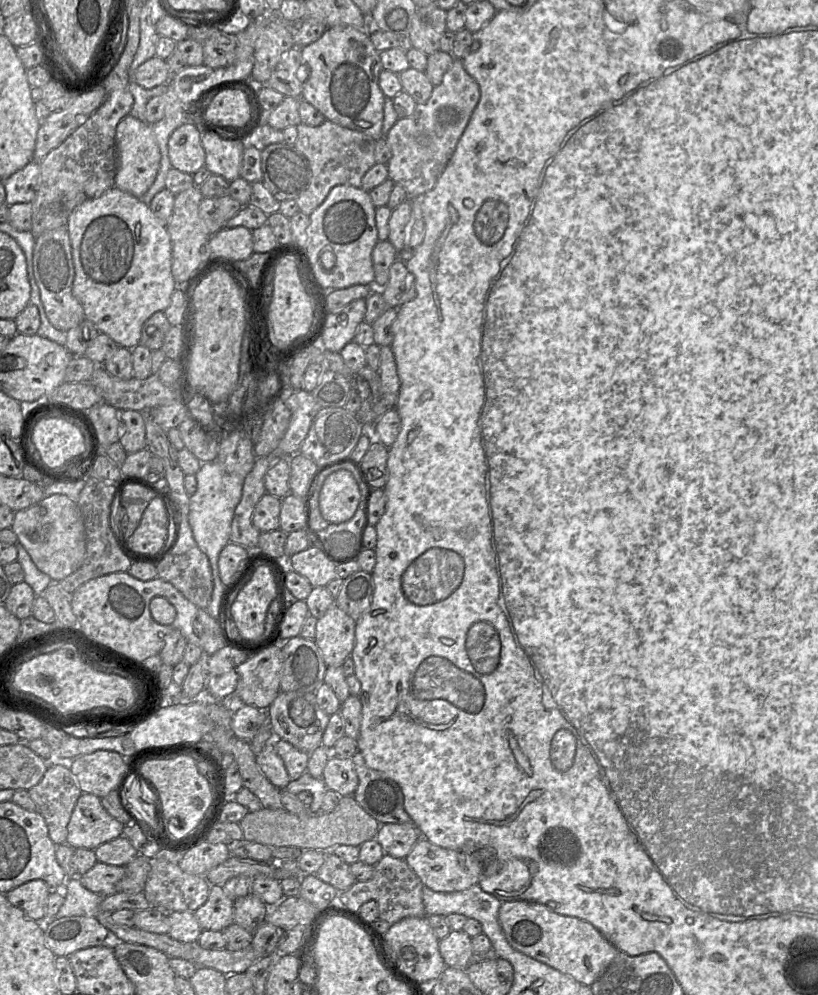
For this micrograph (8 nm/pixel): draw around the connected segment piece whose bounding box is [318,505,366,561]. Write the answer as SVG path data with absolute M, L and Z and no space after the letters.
M361 505L346 522L318 525L323 539L323 551L340 561L354 557L360 548L360 538L365 523L366 510L365 506Z

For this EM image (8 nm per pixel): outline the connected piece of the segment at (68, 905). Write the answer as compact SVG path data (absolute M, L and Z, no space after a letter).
M70 877L66 881L66 897L64 904L55 916L85 915L102 916L100 903L103 896L88 890L80 881L80 877Z

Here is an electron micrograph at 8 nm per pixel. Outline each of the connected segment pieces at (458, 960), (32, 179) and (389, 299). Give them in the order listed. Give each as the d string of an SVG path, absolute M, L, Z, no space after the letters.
M463 930L451 931L446 938L440 940L439 951L446 967L466 969L474 953L472 937Z
M31 161L23 169L3 181L6 191L6 204L32 203L40 185L40 164Z
M396 259L389 268L388 282L385 287L378 288L388 307L398 308L415 297L413 275L408 271L405 262Z

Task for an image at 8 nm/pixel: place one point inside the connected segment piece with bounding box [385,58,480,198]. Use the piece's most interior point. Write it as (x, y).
(421, 144)

